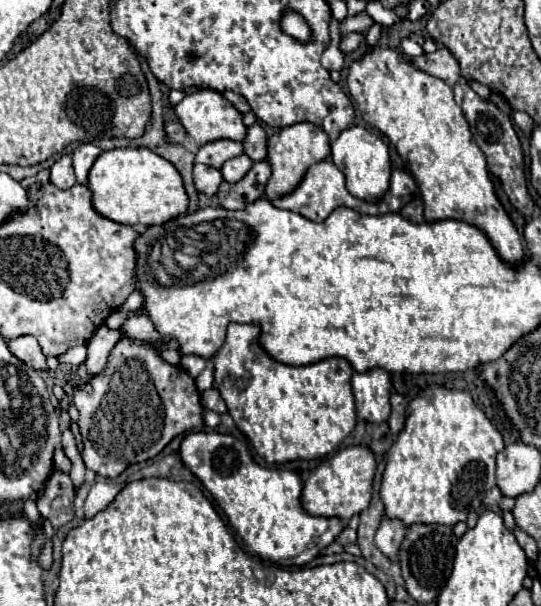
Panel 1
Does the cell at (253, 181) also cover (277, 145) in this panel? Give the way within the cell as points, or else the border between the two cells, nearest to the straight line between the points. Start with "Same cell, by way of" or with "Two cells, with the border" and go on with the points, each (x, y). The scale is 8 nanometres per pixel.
Two cells, with the border (265, 197), (265, 187), (268, 183), (271, 174), (269, 161), (267, 161), (266, 159)

